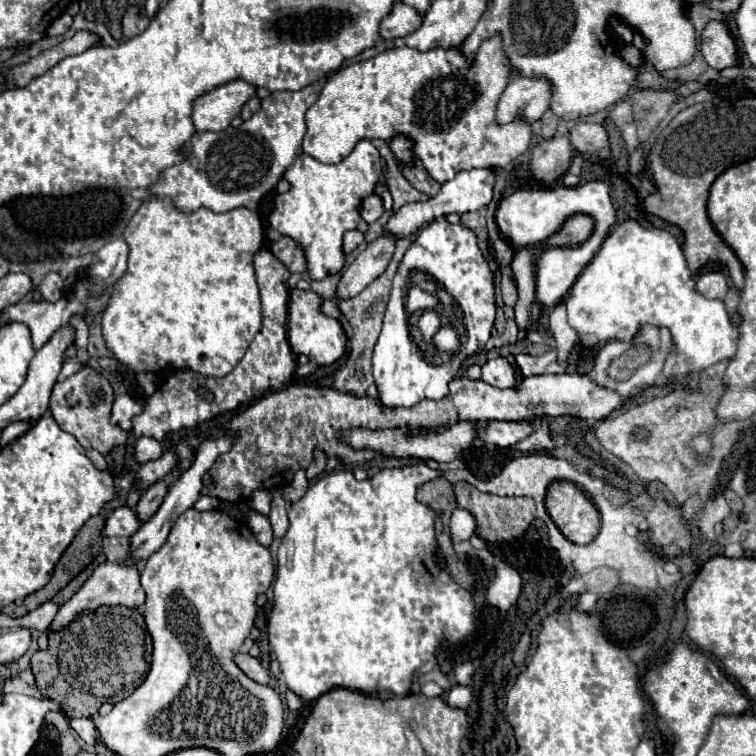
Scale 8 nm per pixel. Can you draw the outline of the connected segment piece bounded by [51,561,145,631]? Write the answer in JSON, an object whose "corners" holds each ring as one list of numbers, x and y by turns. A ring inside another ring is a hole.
{"corners":[[105,561,103,565,99,565,93,575,85,581,85,585,65,603,59,607,53,623,51,623,51,629,57,631,65,625,69,625,69,621,83,613,83,611,95,611,97,607,101,605,125,605,125,607,141,607,145,603,145,591,139,583,139,569,135,565,129,565,129,563,109,563]]}

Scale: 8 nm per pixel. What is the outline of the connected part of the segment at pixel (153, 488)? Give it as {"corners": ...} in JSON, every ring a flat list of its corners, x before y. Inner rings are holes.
{"corners":[[157,481,143,491,143,495,137,503,137,509,135,509,137,515,141,517,141,521,149,521,157,513,157,509,161,507,161,503,167,495,167,489,169,489,169,485,165,481]]}

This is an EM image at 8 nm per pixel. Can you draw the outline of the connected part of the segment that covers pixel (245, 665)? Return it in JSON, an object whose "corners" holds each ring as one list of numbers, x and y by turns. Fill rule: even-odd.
{"corners":[[239,653,239,655,235,657,235,663,237,663,237,667,239,667,249,679,253,679,253,681,257,681,257,683,261,683,261,685,269,685,269,673,267,673,267,669,259,663,259,659,255,659,255,657,247,655,247,653]]}

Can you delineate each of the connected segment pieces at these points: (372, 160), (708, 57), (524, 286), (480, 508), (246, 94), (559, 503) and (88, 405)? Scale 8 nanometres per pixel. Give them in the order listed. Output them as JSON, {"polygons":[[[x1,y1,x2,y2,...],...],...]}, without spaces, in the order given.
{"polygons":[[[367,139,359,141,355,145,355,149,351,151,349,157,345,157,343,161,335,163,335,165,325,165,319,163,317,159,301,153,295,163,291,165,291,169,285,173,285,179,291,183,291,189,283,195,275,197,275,209,269,215,269,223,271,227,283,235,283,237,291,237,305,255,307,261,307,275,311,279,325,279,327,275,335,275,343,269,345,265,345,255,343,255,343,233,349,229,357,229,361,233,367,231,367,223,361,219,359,211,361,211,361,203,365,197,369,197,373,193,375,183,381,179,381,157,379,151,375,149,375,145]],[[709,21,701,33,703,59,713,69,727,69,737,65,735,41,723,21]],[[519,249,515,251,511,269,517,283,517,303,515,303,515,321,519,329,527,329,531,323,531,303,535,301,535,271,533,271,535,251]],[[455,483,455,499,457,507,467,509,477,521,477,535,487,543,511,543,523,537,529,525,535,519,535,503,531,497,497,497,489,493,481,493,469,483]],[[243,79,223,83,193,101,193,125,201,131,221,131,231,125,241,107,255,95,255,87]],[[555,481,547,491,545,507,561,533,577,545,587,545,599,533,599,513,593,501,573,483]],[[85,365,81,371,77,371,75,375,59,381,53,389,51,395,51,415,57,421,57,425,71,433,85,449,95,449,101,455,107,455,113,447,125,445,129,439,129,433,123,431,117,425,111,425,111,407,115,401,115,391,111,387,111,383,93,367]]]}

